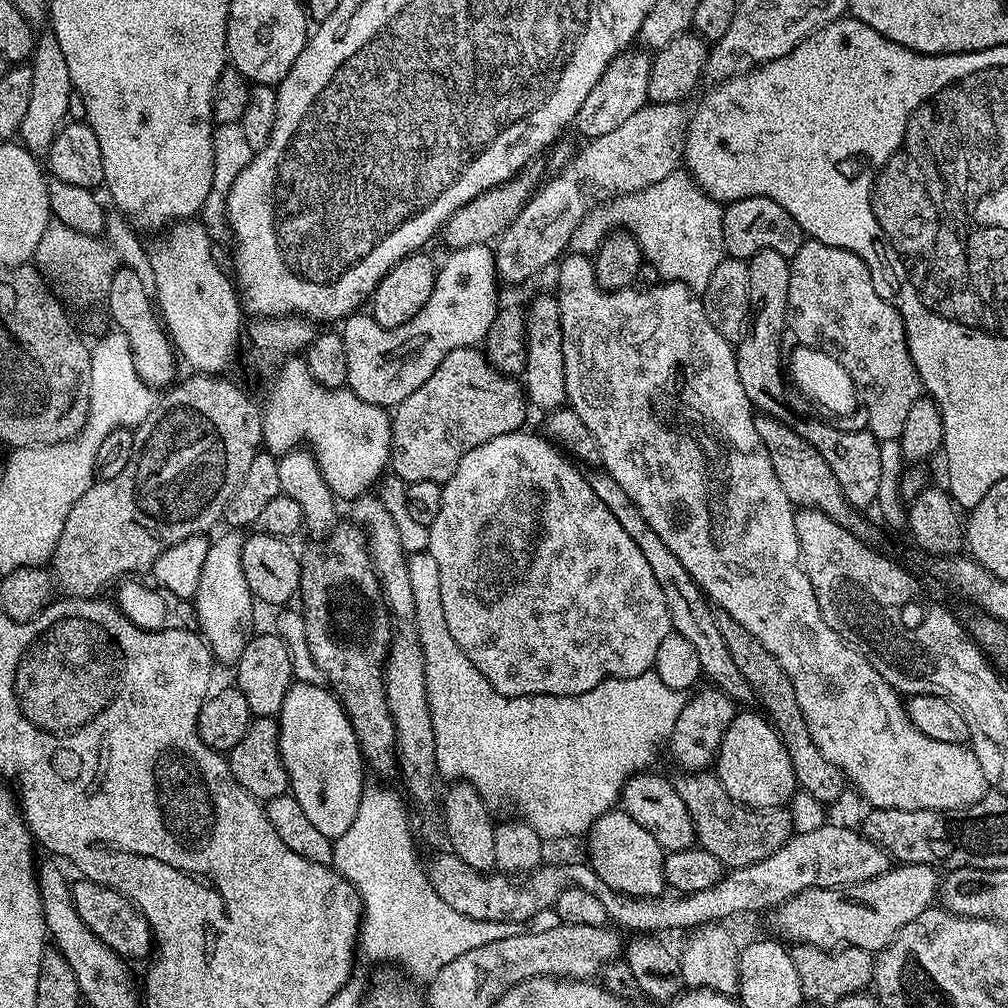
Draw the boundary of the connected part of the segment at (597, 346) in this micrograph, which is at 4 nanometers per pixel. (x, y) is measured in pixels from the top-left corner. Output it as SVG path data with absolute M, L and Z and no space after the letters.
M584 254L567 255L558 266L560 273L556 276L556 289L554 295L560 307L562 318L562 359L566 362L566 394L567 403L590 426L590 434L600 447L600 464L603 471L609 472L626 490L642 510L642 518L650 522L654 534L666 542L666 546L686 566L690 578L704 595L717 609L723 610L734 618L734 622L746 626L770 654L786 670L790 682L794 686L794 698L798 698L798 710L802 710L802 718L808 727L808 733L812 740L822 750L822 754L844 776L849 785L852 784L860 791L862 799L872 808L893 808L894 810L950 810L951 808L968 808L971 804L977 804L989 791L990 785L987 778L982 774L982 766L978 766L978 758L972 753L971 747L964 744L951 744L950 742L938 742L938 738L926 738L914 722L910 722L908 710L901 693L874 670L874 666L862 653L846 643L834 629L822 618L822 610L818 610L818 598L814 598L814 586L810 586L810 578L806 574L803 564L800 562L800 543L796 533L797 509L786 498L778 477L774 474L774 466L770 466L770 458L766 454L766 446L762 446L762 438L758 438L756 429L757 413L754 411L746 389L738 378L738 362L736 361L736 350L729 344L714 326L710 326L710 318L706 318L703 299L697 293L691 292L684 284L675 282L656 282L653 288L621 288L618 292L607 292L600 288L596 281L596 269L593 261Z

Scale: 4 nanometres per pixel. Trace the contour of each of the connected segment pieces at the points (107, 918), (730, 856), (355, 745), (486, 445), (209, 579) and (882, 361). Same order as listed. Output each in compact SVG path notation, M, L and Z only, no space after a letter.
M83 878L73 879L70 887L72 905L74 910L78 910L78 918L82 918L82 922L86 922L86 926L110 950L114 950L129 961L136 960L139 956L147 957L153 951L152 928L135 904L130 903L121 892Z
M707 771L680 774L680 777L675 777L674 783L676 793L682 802L686 802L686 810L694 822L696 844L714 854L714 858L718 858L725 869L762 862L762 858L770 858L794 835L792 816L788 810L748 808L731 800L720 784L719 776L715 774Z
M296 682L289 688L286 698L282 702L278 713L278 723L280 726L278 746L280 747L280 757L288 771L290 795L296 799L298 806L302 806L302 811L306 813L306 818L310 818L312 825L321 834L326 834L332 841L336 841L340 835L350 829L350 824L354 822L355 815L358 814L360 799L366 787L366 781L364 781L366 761L360 752L360 743L354 734L348 715L344 712L340 701L327 687L321 686L319 683Z
M519 430L502 434L501 437L482 442L482 446L474 446L474 450L470 450L470 454L466 454L462 458L462 462L458 462L458 470L454 470L454 474L443 485L442 510L438 510L438 518L434 518L434 522L427 529L426 550L432 555L434 562L438 562L438 579L442 582L442 610L446 610L446 626L450 626L450 635L454 637L454 642L458 642L458 646L462 646L466 658L470 658L470 662L474 662L474 666L478 666L478 670L490 682L490 686L494 686L494 690L498 690L498 694L503 696L576 697L578 694L586 694L586 690L594 690L594 686L598 686L604 680L634 678L643 672L653 671L658 658L658 646L662 646L662 642L672 631L672 623L670 622L670 610L666 610L666 598L662 594L662 586L658 586L654 574L650 571L650 562L646 562L642 550L638 550L638 546L634 546L634 538L630 538L630 534L626 534L626 530L622 530L618 518L614 518L614 514L610 514L610 510L606 510L606 506L600 501L598 494L594 494L594 490L588 484L588 476L585 473L580 473L581 469L555 443L549 442L543 435L541 435L542 437L535 436L534 433L526 431Z
M225 531L221 540L213 539L202 566L201 581L198 582L194 597L198 630L202 639L212 649L213 657L228 666L235 666L240 661L242 650L246 650L249 640L254 635L252 629L252 604L254 597L248 588L246 574L242 574L240 557L241 537L235 531Z
M808 238L798 250L798 254L790 257L790 294L788 295L788 323L787 327L797 336L799 343L814 350L824 351L835 362L850 374L853 379L859 396L859 403L862 405L862 412L868 415L867 431L871 432L877 440L883 442L886 440L899 440L902 434L902 426L906 422L906 417L910 406L914 406L914 402L922 394L922 385L920 383L920 375L914 366L914 362L910 358L910 350L908 349L908 339L906 338L906 330L902 318L898 314L896 307L890 302L886 302L878 294L878 290L874 290L874 278L870 278L870 270L866 270L866 262L862 262L862 258L858 258L853 252L848 252L845 248L835 248L834 246L826 246L822 242Z

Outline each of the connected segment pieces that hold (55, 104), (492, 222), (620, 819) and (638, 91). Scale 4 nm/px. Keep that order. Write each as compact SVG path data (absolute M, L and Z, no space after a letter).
M50 30L45 32L41 37L39 35L33 43L33 53L30 57L33 89L30 90L26 118L23 119L18 133L23 147L35 156L47 153L54 136L67 117L67 99L74 90L70 70L66 67L66 58L63 57L62 48L56 40L55 33Z
M540 162L528 164L507 184L499 184L497 188L491 188L482 194L478 194L478 198L472 199L456 210L448 219L440 234L441 238L443 237L448 244L447 247L455 250L495 241L514 222L516 215L519 214L524 205L531 199L533 193L536 192L542 180L540 175L543 172L544 168L540 165Z
M613 810L602 814L586 833L588 840L587 863L614 890L630 896L663 896L666 892L664 883L664 849L654 842L654 834L642 830L634 818L623 810Z
M625 50L619 56L615 56L598 78L594 90L586 94L586 102L582 102L574 121L574 128L584 135L585 141L597 140L602 138L602 134L611 134L613 130L618 130L618 126L622 126L622 122L626 122L630 114L649 103L648 87L652 56L644 50L632 51Z

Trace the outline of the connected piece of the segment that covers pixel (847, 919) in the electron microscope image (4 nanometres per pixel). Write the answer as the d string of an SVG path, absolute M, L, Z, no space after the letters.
M931 863L889 867L878 878L851 888L808 888L775 909L772 924L781 941L839 950L845 945L878 954L918 914L938 900L941 877Z

